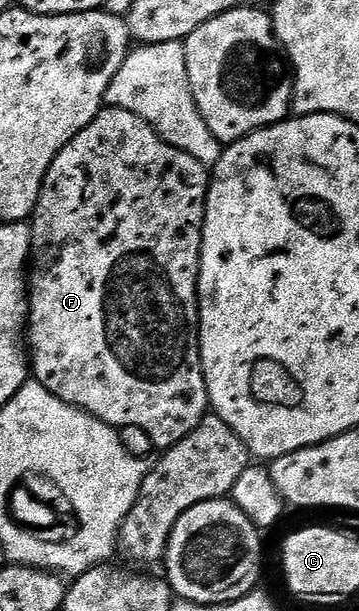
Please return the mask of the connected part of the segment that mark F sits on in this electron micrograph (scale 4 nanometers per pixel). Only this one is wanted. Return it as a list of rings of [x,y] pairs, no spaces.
[[[105,107],[55,157],[41,186],[37,208],[31,216],[33,245],[31,274],[27,279],[29,321],[27,339],[31,344],[31,375],[59,401],[94,415],[107,426],[120,429],[135,425],[147,429],[154,448],[168,449],[190,435],[210,414],[209,394],[201,368],[201,342],[197,321],[197,276],[201,274],[201,238],[205,224],[205,198],[209,192],[210,172],[195,157],[175,149],[147,121],[127,113],[127,109]]]

